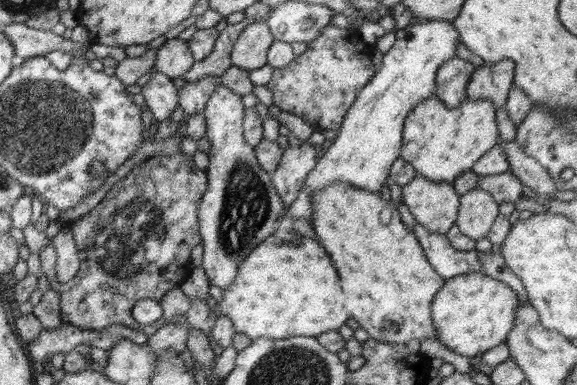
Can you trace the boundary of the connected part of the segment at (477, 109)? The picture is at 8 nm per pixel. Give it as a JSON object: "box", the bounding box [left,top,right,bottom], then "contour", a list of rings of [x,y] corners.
{"box":[400,96,501,183],"contour":[[[433,96],[421,100],[411,114],[406,117],[403,127],[403,146],[400,157],[406,160],[419,175],[433,182],[452,183],[462,172],[471,171],[473,165],[501,141],[496,122],[496,109],[489,100],[463,100],[457,108],[447,108],[441,100]]]}

